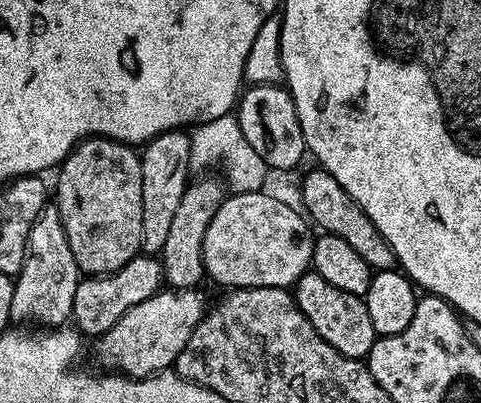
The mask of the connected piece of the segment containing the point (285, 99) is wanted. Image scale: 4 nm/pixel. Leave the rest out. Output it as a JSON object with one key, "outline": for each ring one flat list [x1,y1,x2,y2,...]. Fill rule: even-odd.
{"outline":[[281,84,250,85,237,102,236,116,240,131,244,131,244,139,248,139,248,147,252,147,252,151,256,151,260,159,264,159,267,170,294,169,301,163,302,156,307,156,306,140,300,119,296,115,294,101,289,89]]}

